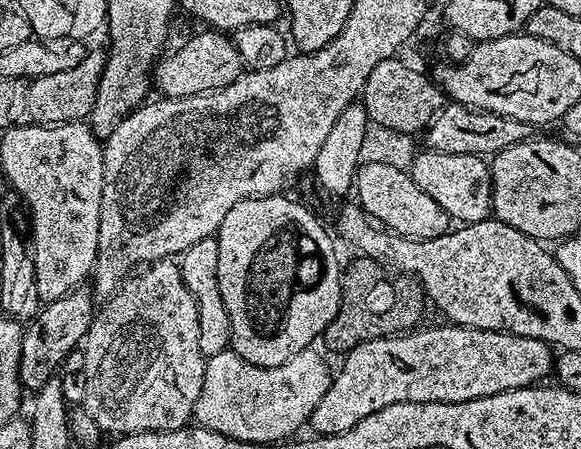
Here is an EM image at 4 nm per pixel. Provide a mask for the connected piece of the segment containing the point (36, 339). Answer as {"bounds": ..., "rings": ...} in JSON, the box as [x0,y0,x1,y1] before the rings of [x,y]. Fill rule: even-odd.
{"bounds":[18,288,95,392],"rings":[[[79,288],[60,296],[60,300],[52,300],[49,304],[43,305],[38,315],[29,319],[28,325],[22,331],[18,373],[23,391],[37,392],[40,388],[44,388],[44,384],[48,384],[50,378],[55,377],[65,357],[83,345],[95,313],[95,295],[89,289]]]}

